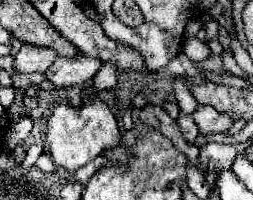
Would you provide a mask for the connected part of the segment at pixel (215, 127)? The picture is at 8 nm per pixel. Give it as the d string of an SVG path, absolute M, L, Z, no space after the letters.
M199 106L193 114L195 124L199 126L201 134L217 134L227 132L233 126L233 118L227 112L219 112L213 106Z

